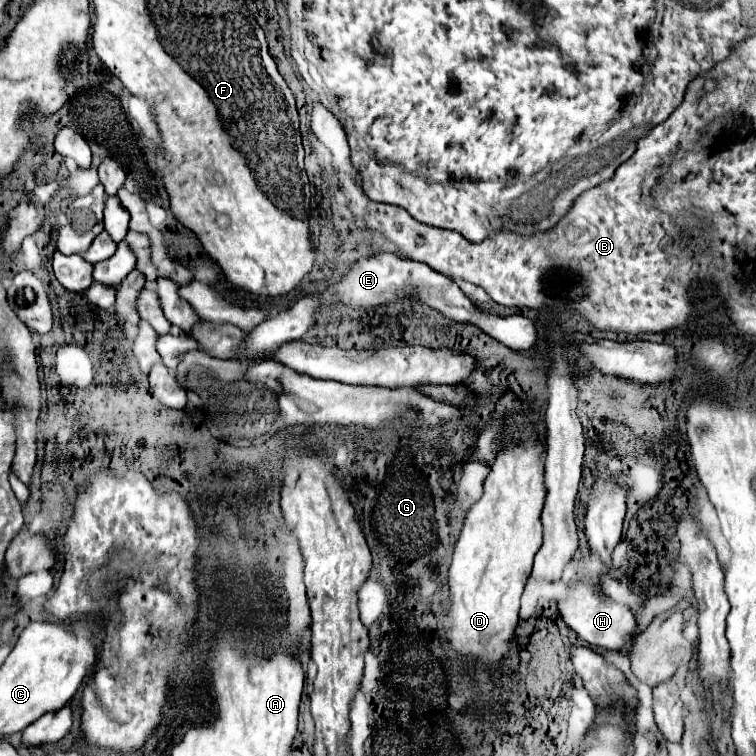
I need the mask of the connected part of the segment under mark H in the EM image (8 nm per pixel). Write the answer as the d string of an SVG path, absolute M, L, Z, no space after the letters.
M576 583L568 591L568 603L560 611L562 619L566 621L568 627L572 627L580 639L586 639L592 645L598 645L602 649L622 649L638 631L636 619L632 611L610 597L600 595L594 587L586 587L582 583Z

